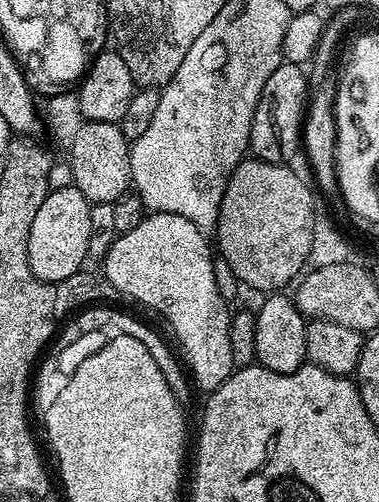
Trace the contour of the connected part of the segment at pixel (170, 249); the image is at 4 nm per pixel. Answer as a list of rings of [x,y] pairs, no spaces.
[[[153,212],[144,215],[143,221],[135,229],[118,233],[109,246],[109,254],[101,262],[102,275],[107,277],[120,297],[128,296],[129,299],[160,312],[167,319],[168,326],[175,331],[175,336],[183,347],[181,356],[185,361],[186,371],[194,387],[198,391],[200,388],[203,394],[216,392],[236,369],[229,346],[232,313],[227,312],[228,301],[223,300],[221,290],[217,290],[216,257],[209,240],[207,245],[207,240],[208,237],[201,230],[197,230],[197,226],[189,222],[189,218],[181,218],[181,214]]]

